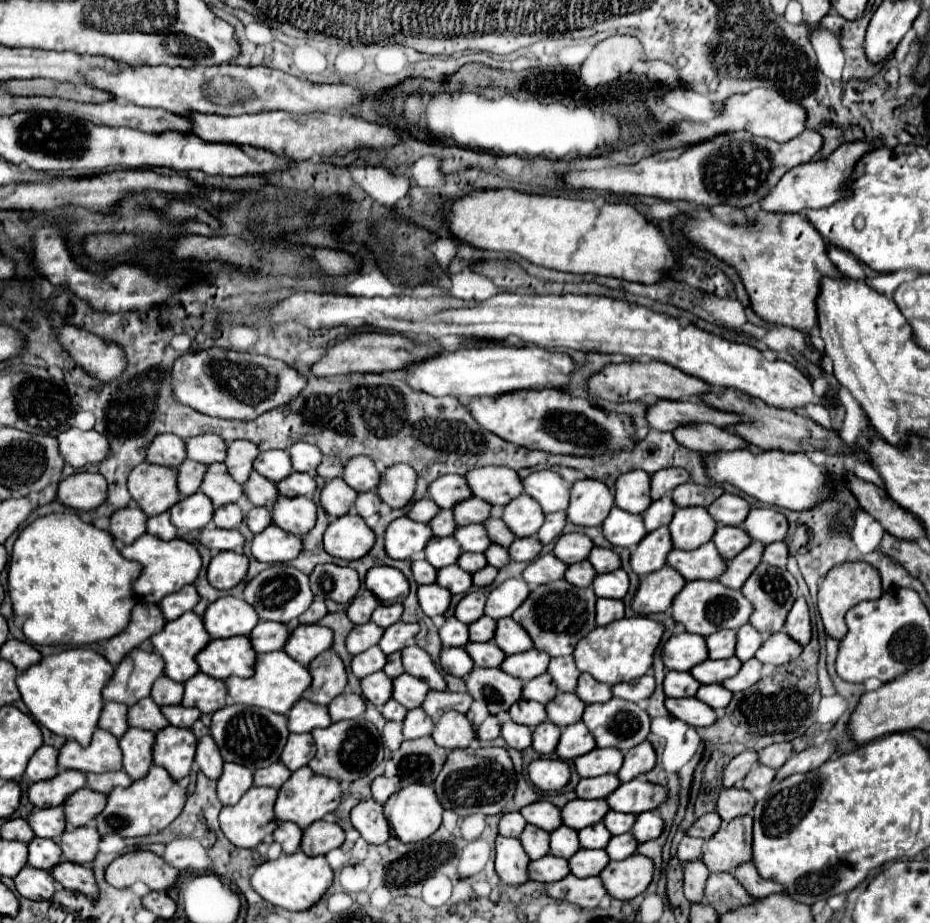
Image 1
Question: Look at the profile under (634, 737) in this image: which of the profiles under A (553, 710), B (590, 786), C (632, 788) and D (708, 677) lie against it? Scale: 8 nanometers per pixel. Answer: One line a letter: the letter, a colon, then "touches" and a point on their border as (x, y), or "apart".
A: touches (582, 712)
B: apart
C: apart
D: apart

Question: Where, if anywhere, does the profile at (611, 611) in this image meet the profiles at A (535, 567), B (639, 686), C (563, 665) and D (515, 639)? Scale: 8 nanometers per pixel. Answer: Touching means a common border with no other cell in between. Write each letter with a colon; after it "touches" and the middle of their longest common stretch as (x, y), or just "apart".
A: apart
B: apart
C: apart
D: apart

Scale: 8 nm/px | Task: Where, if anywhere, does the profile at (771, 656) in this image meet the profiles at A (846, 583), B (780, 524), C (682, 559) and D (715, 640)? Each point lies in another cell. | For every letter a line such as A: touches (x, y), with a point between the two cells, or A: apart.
A: apart
B: apart
C: apart
D: apart

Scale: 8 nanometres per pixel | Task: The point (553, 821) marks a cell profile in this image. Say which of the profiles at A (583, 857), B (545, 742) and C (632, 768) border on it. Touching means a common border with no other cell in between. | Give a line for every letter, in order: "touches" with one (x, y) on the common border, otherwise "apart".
A: apart
B: apart
C: apart

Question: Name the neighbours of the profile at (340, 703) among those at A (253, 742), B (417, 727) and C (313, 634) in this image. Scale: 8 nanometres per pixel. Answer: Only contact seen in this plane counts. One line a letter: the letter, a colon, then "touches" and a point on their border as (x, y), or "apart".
A: apart
B: apart
C: apart

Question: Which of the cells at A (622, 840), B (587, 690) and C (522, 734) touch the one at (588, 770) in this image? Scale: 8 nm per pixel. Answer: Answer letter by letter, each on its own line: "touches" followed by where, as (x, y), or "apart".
A: apart
B: apart
C: apart

